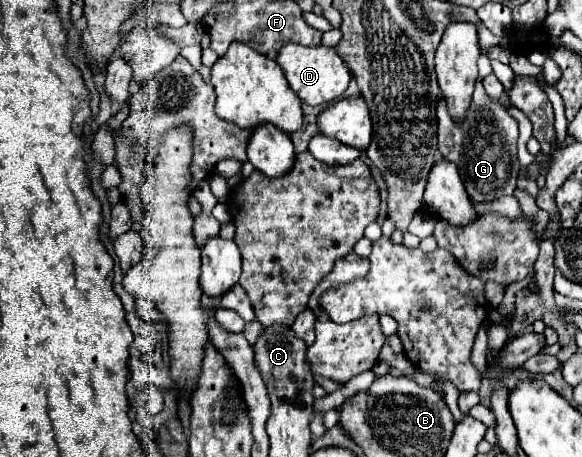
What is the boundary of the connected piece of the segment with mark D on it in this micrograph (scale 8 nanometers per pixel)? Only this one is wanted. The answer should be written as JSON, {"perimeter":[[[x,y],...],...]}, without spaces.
{"perimeter":[[[286,43],[276,57],[276,63],[280,65],[288,87],[308,105],[324,105],[324,103],[332,103],[336,99],[342,97],[342,93],[346,91],[352,75],[350,69],[344,65],[344,61],[336,55],[334,49],[318,45],[318,47],[302,47],[296,43]]]}

